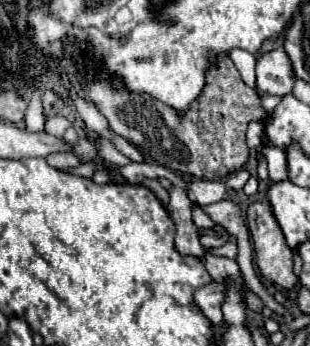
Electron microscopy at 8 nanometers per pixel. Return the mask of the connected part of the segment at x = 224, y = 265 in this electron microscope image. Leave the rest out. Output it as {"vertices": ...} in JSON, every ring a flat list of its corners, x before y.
{"vertices":[[206,252,200,256,200,262,204,264,204,268,212,278,226,278,226,274,230,274,230,278,242,278,238,264,230,258,222,258]]}

